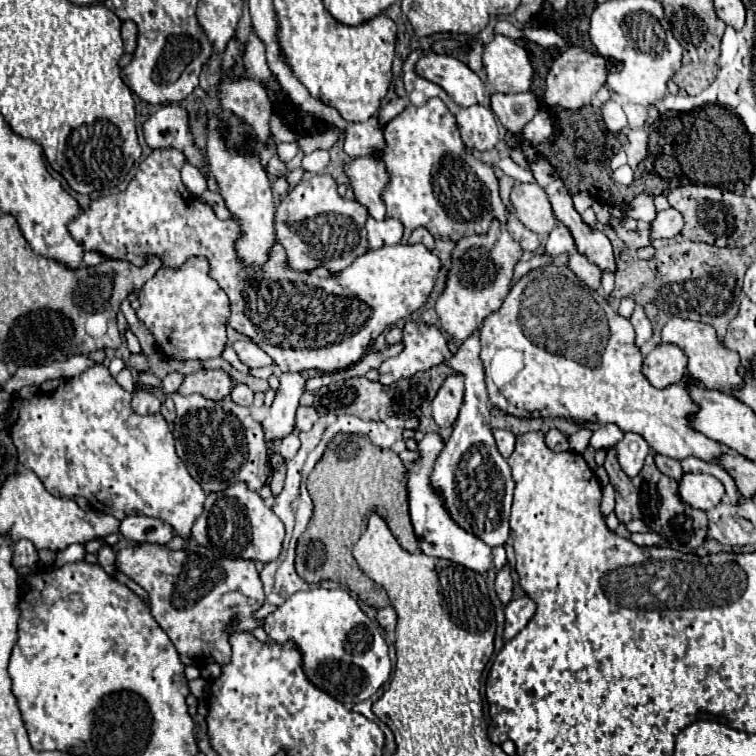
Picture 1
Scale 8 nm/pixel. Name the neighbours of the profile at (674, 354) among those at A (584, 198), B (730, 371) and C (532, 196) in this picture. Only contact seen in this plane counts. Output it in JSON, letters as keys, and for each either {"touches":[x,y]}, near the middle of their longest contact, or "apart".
{"A":"apart","B":{"touches":[681,349]},"C":"apart"}

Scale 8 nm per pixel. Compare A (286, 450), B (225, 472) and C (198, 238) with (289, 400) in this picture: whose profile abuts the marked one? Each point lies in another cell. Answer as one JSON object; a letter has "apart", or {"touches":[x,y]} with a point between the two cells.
{"A":{"touches":[282,437]},"B":{"touches":[263,432]},"C":{"touches":[293,372]}}

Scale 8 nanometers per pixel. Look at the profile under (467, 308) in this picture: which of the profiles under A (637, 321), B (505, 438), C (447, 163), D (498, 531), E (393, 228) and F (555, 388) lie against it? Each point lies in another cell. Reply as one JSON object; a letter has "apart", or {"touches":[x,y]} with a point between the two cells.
{"A":"apart","B":"apart","C":{"touches":[488,229]},"D":{"touches":[471,334]},"E":"apart","F":{"touches":[496,310]}}

